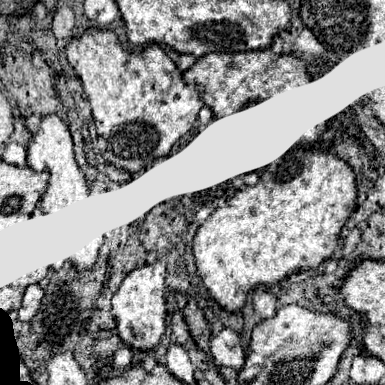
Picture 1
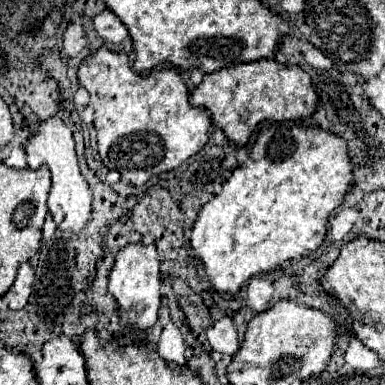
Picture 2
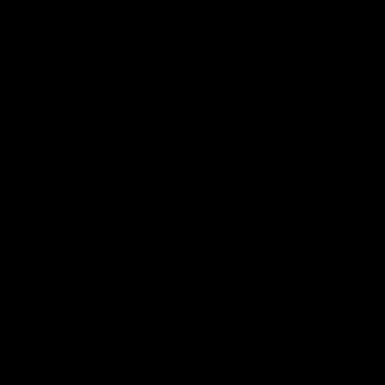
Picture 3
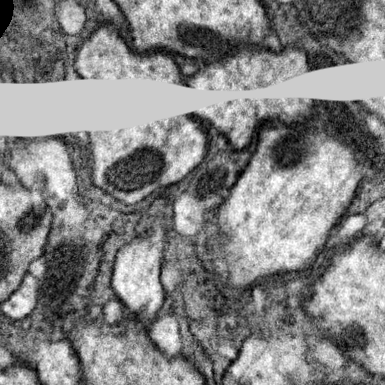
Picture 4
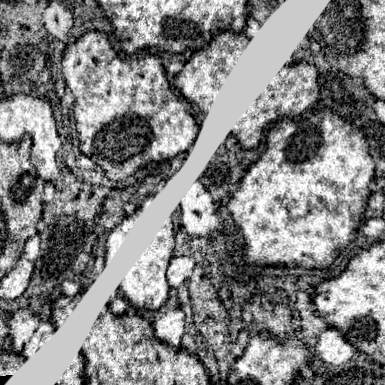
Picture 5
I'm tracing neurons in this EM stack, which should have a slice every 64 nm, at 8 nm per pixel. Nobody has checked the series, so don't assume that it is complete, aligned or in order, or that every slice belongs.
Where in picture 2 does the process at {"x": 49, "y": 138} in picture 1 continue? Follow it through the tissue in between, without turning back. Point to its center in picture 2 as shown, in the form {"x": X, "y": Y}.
{"x": 70, "y": 199}

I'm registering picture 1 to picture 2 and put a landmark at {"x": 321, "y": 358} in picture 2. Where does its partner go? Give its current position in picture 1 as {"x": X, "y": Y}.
{"x": 326, "y": 368}

